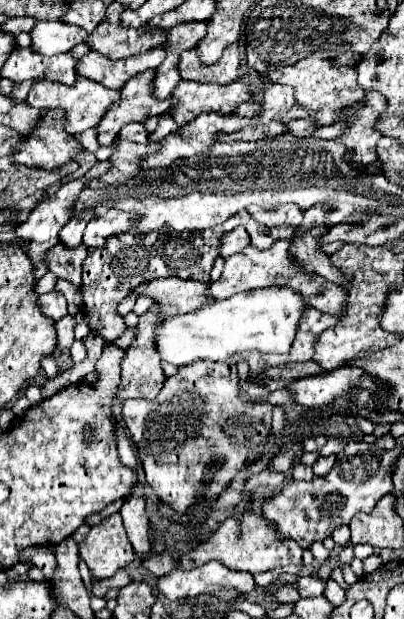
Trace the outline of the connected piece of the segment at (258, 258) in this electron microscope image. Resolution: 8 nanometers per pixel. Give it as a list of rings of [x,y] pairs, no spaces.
[[[277,240],[273,242],[271,248],[267,250],[259,250],[253,246],[247,246],[243,252],[237,252],[233,256],[229,256],[225,260],[225,268],[223,274],[217,282],[211,282],[209,286],[209,296],[213,296],[215,300],[225,300],[233,294],[239,292],[247,292],[253,288],[265,288],[265,286],[289,286],[297,292],[301,292],[305,296],[305,302],[313,308],[317,308],[319,312],[327,312],[333,316],[343,316],[345,308],[347,308],[347,292],[345,288],[331,284],[331,282],[319,282],[319,278],[315,278],[315,272],[305,272],[301,266],[297,266],[289,254],[291,248],[291,240]]]

